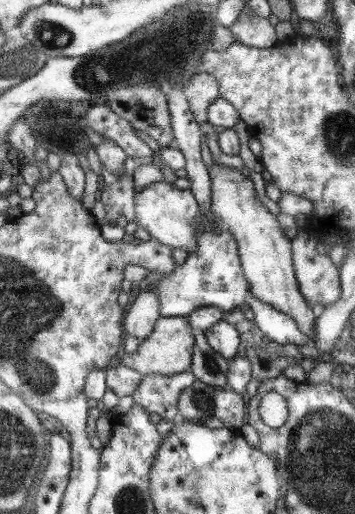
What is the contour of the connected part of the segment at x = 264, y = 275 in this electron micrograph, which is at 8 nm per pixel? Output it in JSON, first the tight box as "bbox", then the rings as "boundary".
{"bbox":[209,161,317,340],"boundary":[[[213,161],[209,174],[212,214],[218,216],[221,227],[230,231],[236,239],[242,270],[245,271],[245,277],[249,281],[250,291],[262,302],[290,315],[292,320],[296,320],[298,328],[313,340],[316,334],[314,322],[317,317],[310,309],[309,301],[302,294],[300,283],[296,282],[297,276],[294,276],[294,268],[292,268],[293,252],[290,252],[293,248],[290,248],[288,236],[282,234],[276,216],[272,216],[262,202],[256,202],[254,184],[245,170],[220,166]]]}

